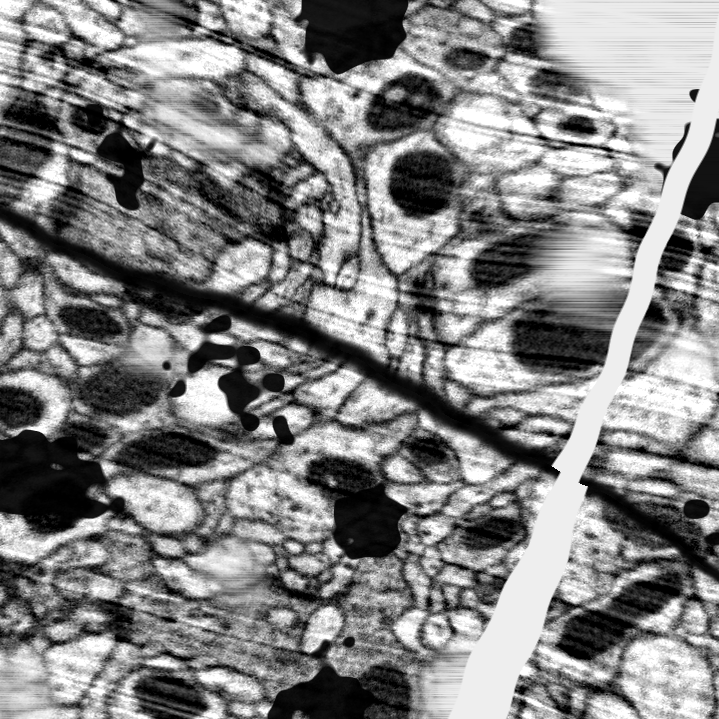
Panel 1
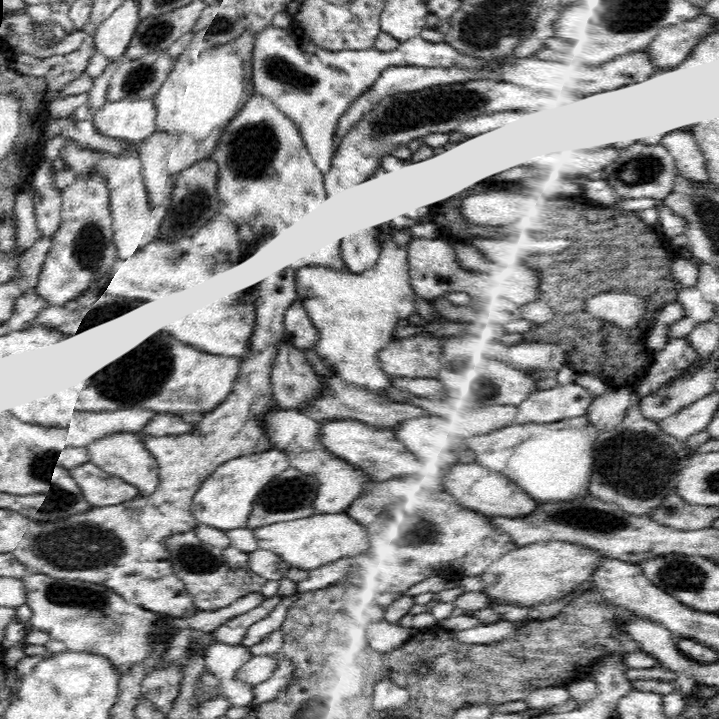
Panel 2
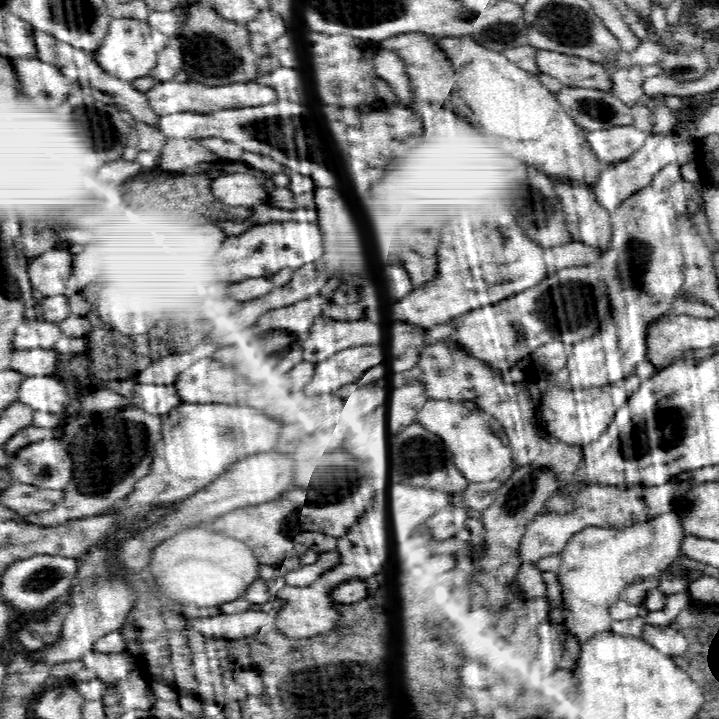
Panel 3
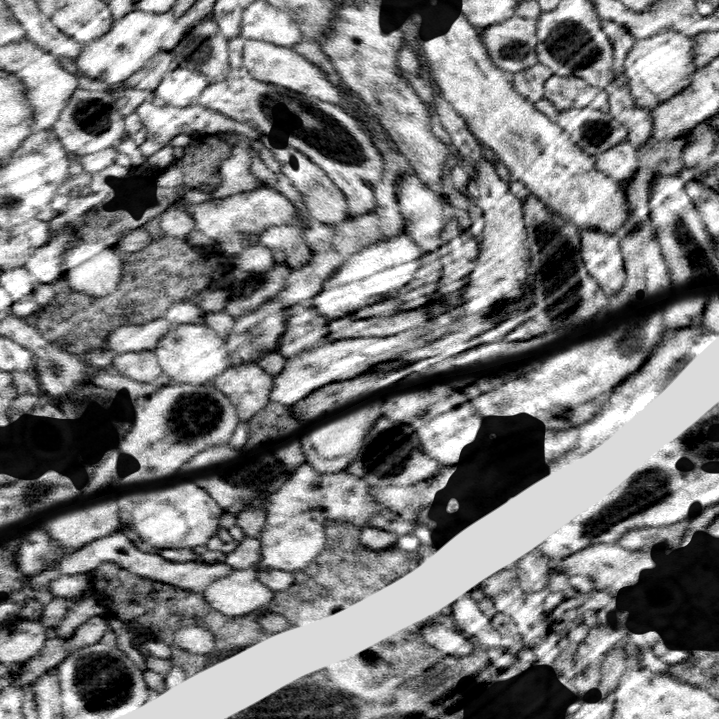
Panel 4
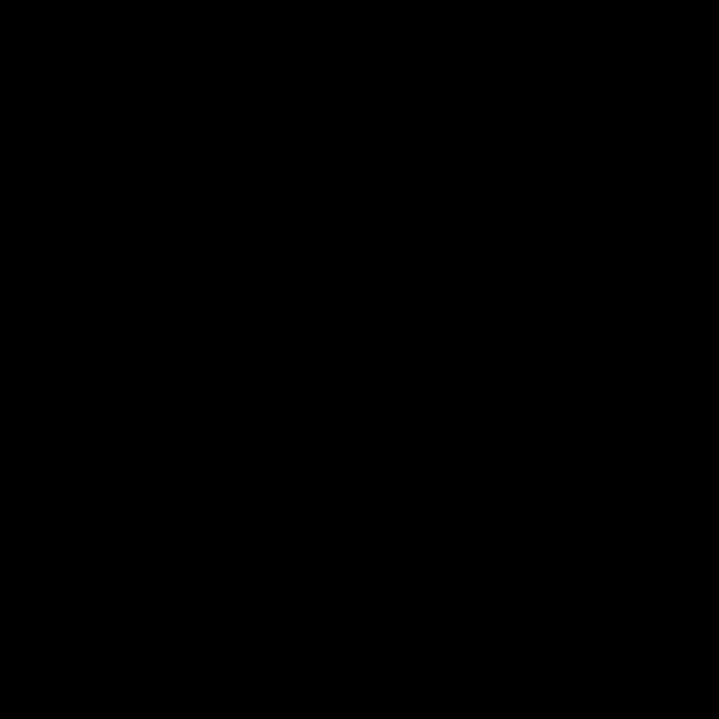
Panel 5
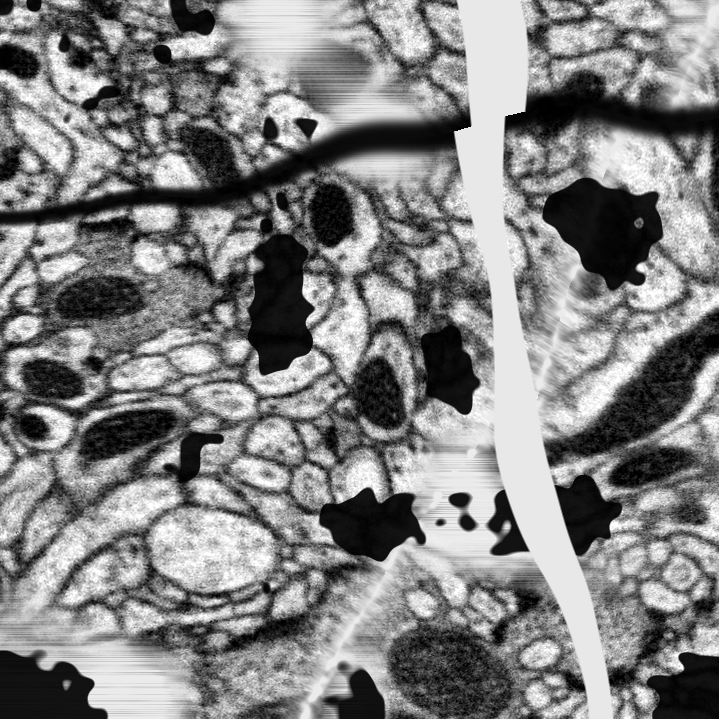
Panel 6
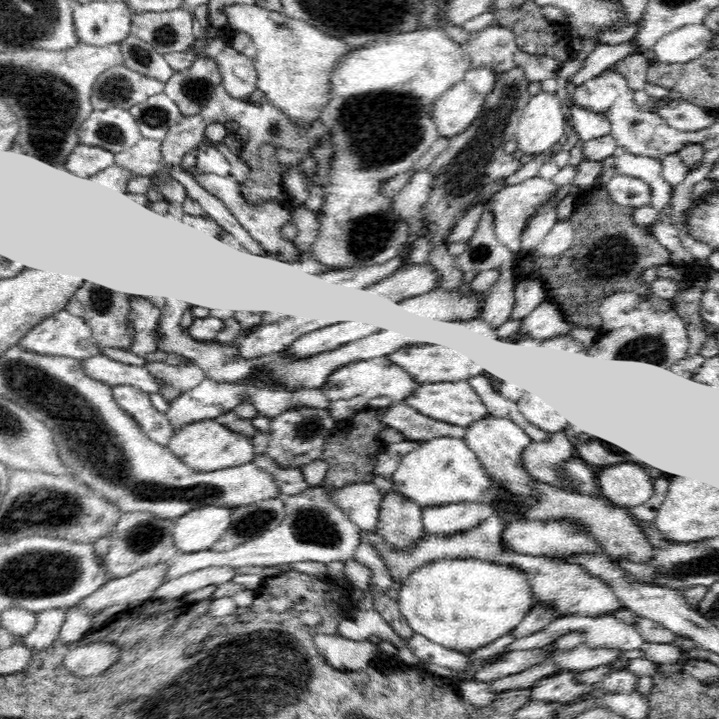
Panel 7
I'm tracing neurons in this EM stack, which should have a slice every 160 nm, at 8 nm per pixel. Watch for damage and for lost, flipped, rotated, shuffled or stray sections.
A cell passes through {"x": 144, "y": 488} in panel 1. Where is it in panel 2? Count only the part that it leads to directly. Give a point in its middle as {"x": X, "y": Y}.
{"x": 532, "y": 575}

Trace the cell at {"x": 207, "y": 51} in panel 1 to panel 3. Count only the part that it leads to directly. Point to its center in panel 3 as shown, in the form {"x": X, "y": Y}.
{"x": 357, "y": 145}

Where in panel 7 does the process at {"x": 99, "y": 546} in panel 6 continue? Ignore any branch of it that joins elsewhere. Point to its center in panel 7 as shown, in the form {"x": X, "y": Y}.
{"x": 658, "y": 604}

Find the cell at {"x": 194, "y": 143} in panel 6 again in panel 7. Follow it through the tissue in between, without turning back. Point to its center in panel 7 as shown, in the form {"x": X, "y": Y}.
{"x": 475, "y": 158}

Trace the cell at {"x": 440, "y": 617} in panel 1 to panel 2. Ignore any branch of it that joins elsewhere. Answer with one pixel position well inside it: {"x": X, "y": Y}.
{"x": 259, "y": 669}

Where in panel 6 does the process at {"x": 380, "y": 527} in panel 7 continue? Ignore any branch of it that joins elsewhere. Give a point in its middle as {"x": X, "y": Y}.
{"x": 311, "y": 487}

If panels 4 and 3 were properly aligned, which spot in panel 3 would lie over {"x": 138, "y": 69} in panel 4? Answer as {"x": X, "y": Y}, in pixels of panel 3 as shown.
{"x": 140, "y": 79}

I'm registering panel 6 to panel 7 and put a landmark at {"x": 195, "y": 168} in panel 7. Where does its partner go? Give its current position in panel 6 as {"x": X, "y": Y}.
{"x": 535, "y": 147}

